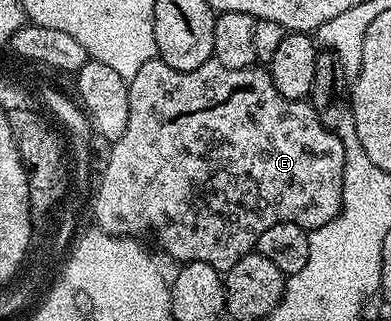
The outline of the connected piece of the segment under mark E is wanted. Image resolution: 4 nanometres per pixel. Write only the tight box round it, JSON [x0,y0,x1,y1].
[93,57,345,273]

